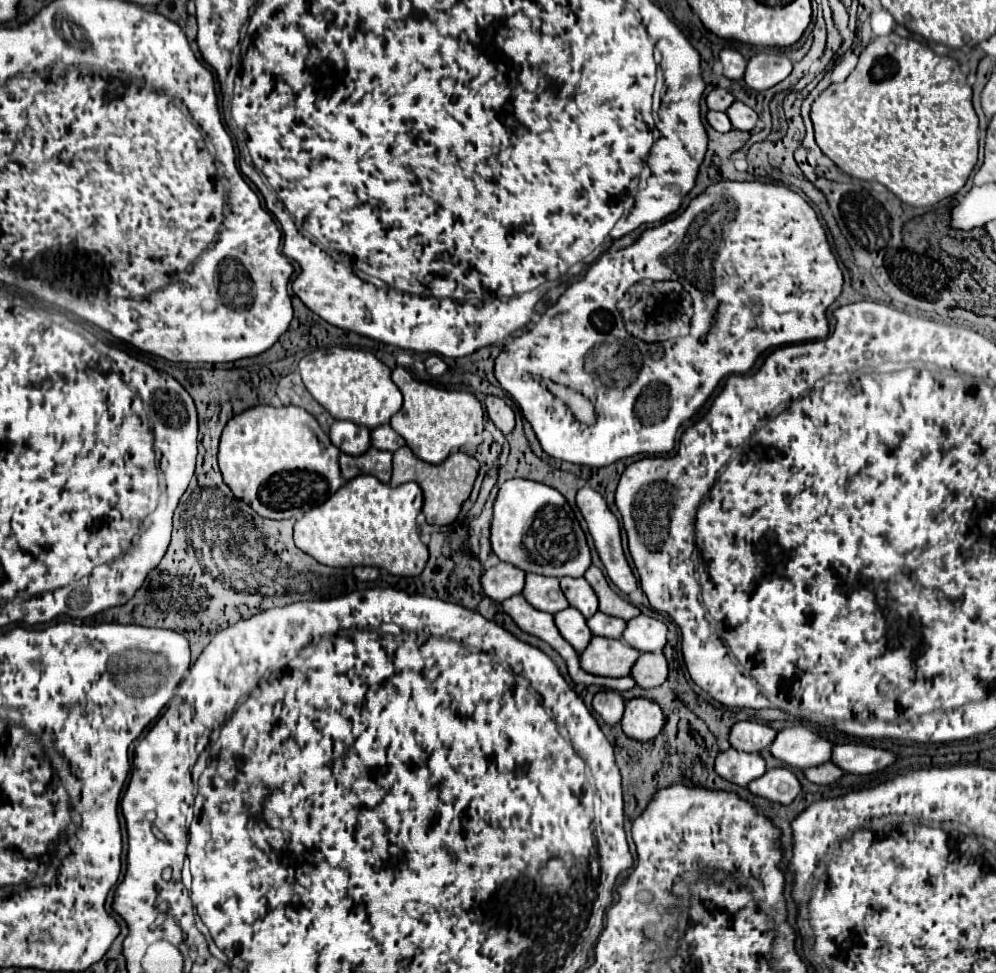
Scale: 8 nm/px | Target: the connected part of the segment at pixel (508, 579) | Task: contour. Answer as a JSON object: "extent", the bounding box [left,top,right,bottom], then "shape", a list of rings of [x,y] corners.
{"extent":[480,563,524,603],"shape":[[[498,563],[496,567],[490,567],[482,573],[480,585],[492,601],[500,603],[524,589],[524,575],[524,571],[510,563]]]}

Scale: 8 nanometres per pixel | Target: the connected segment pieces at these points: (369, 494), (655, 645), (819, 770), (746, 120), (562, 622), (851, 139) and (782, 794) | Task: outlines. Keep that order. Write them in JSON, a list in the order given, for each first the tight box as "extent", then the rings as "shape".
[{"extent":[294,475,428,577],"shape":[[[358,475],[346,481],[332,497],[328,497],[326,503],[308,509],[304,517],[296,521],[294,541],[298,549],[302,549],[318,563],[328,567],[372,565],[372,567],[384,567],[392,575],[400,575],[400,577],[420,575],[428,561],[428,549],[420,541],[418,525],[416,525],[416,517],[420,509],[422,509],[422,491],[416,483],[402,483],[398,487],[390,487],[378,481],[376,477]]]},{"extent":[624,615,666,651],"shape":[[[638,615],[626,623],[624,641],[638,651],[662,651],[666,645],[666,625],[658,619]]]},{"extent":[804,763,844,783],"shape":[[[826,763],[826,765],[818,765],[818,767],[810,767],[810,769],[804,769],[804,777],[812,783],[832,783],[836,779],[840,779],[844,775],[844,771],[840,767],[836,767],[834,763]]]},{"extent":[726,101,758,131],"shape":[[[734,101],[734,105],[730,105],[730,111],[726,111],[726,115],[730,117],[732,127],[734,129],[740,129],[740,131],[754,129],[754,125],[758,121],[756,111],[750,109],[748,105],[744,105],[742,101]]]},{"extent":[554,607,592,653],"shape":[[[566,607],[566,609],[562,609],[562,611],[558,611],[554,615],[554,621],[556,621],[556,627],[560,629],[562,637],[578,653],[582,653],[582,649],[586,649],[586,645],[592,639],[592,633],[590,633],[590,629],[588,629],[586,619],[582,617],[582,613],[578,613],[578,609],[574,609],[574,607]]]},{"extent":[812,33,978,207],"shape":[[[896,33],[876,37],[842,83],[832,83],[812,103],[816,143],[844,173],[886,185],[910,207],[930,207],[956,195],[978,161],[978,117],[972,107],[972,89],[952,57],[936,55],[928,45]]]},{"extent":[748,767,800,805],"shape":[[[776,767],[776,769],[768,769],[762,777],[754,779],[748,785],[748,789],[756,797],[764,797],[768,801],[788,805],[800,793],[800,783],[792,771],[784,767]]]}]

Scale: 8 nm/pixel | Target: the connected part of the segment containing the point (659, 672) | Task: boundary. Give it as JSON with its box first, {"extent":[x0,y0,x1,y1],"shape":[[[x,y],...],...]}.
{"extent":[630,653,668,689],"shape":[[[642,653],[638,661],[632,665],[630,675],[642,689],[658,687],[668,677],[668,663],[662,653]]]}

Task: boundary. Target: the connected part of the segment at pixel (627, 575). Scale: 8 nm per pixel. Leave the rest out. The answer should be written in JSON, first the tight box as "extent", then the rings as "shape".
{"extent":[576,485,636,593],"shape":[[[586,485],[586,487],[582,487],[582,489],[578,491],[578,495],[576,495],[576,505],[578,505],[578,509],[580,509],[580,513],[582,513],[582,517],[584,517],[586,525],[588,525],[588,531],[590,531],[590,535],[592,535],[592,539],[594,539],[594,547],[596,547],[596,551],[598,551],[598,555],[600,555],[600,561],[604,563],[606,573],[608,573],[608,577],[612,579],[612,583],[614,583],[620,591],[624,591],[624,593],[634,591],[634,589],[636,589],[636,579],[634,579],[634,573],[632,573],[632,569],[630,569],[630,565],[628,565],[628,561],[626,561],[622,543],[620,543],[620,525],[618,525],[618,519],[616,519],[616,517],[612,515],[612,511],[608,509],[608,505],[606,505],[606,501],[602,499],[602,495],[600,495],[598,491],[594,491],[590,485]]]}

